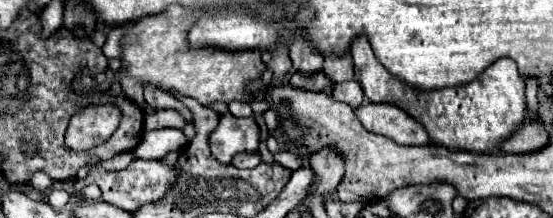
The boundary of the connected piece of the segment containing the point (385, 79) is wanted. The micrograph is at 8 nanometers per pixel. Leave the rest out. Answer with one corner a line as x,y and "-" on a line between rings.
367,36
353,38
349,48
355,62
355,80
361,84
365,96
371,102
389,102
403,108
427,128
435,144
487,152
491,146
499,146
503,138
507,138
525,118
525,80
511,58
499,58
479,78
465,86
449,86
427,92
407,86
407,82
389,74
387,68
375,58

